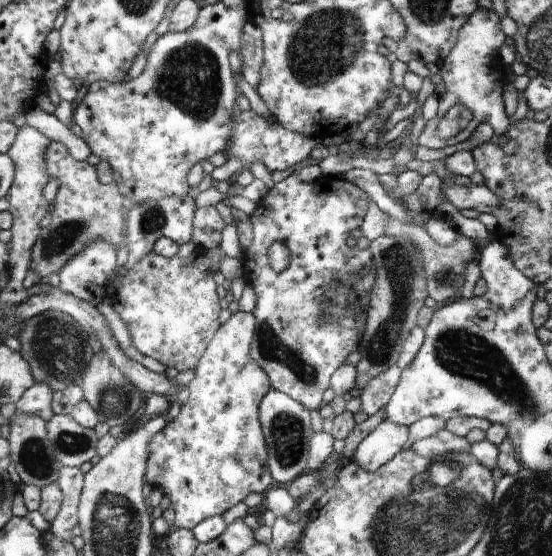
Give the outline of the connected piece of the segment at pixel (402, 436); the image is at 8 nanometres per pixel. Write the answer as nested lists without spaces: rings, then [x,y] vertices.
[[[381,421],[356,448],[355,462],[367,472],[375,472],[403,450],[409,438],[408,426]]]

